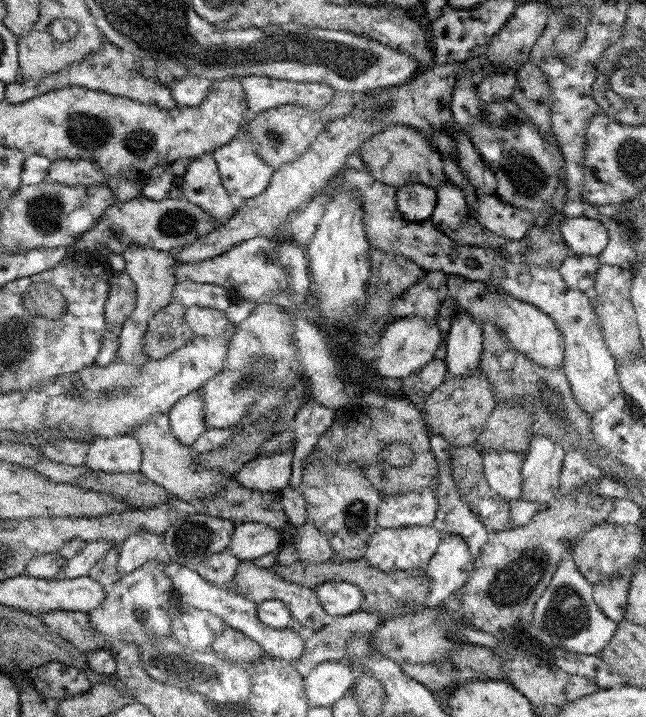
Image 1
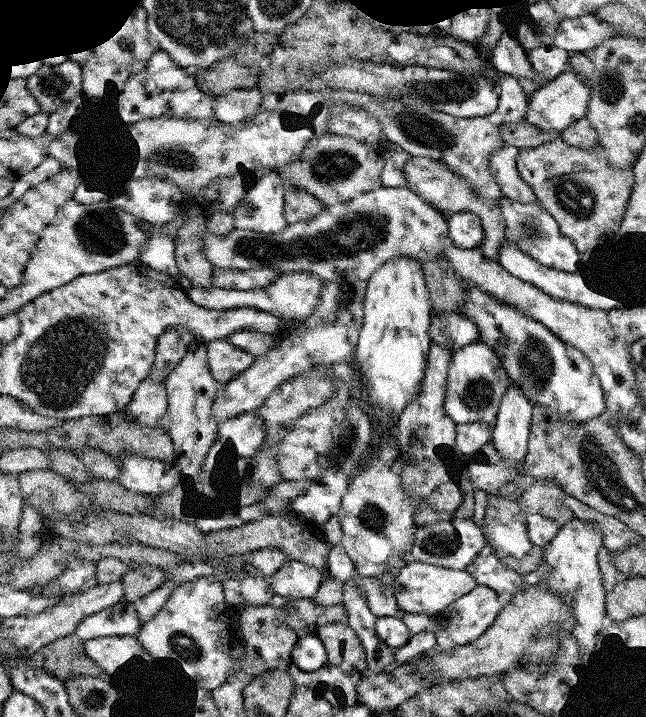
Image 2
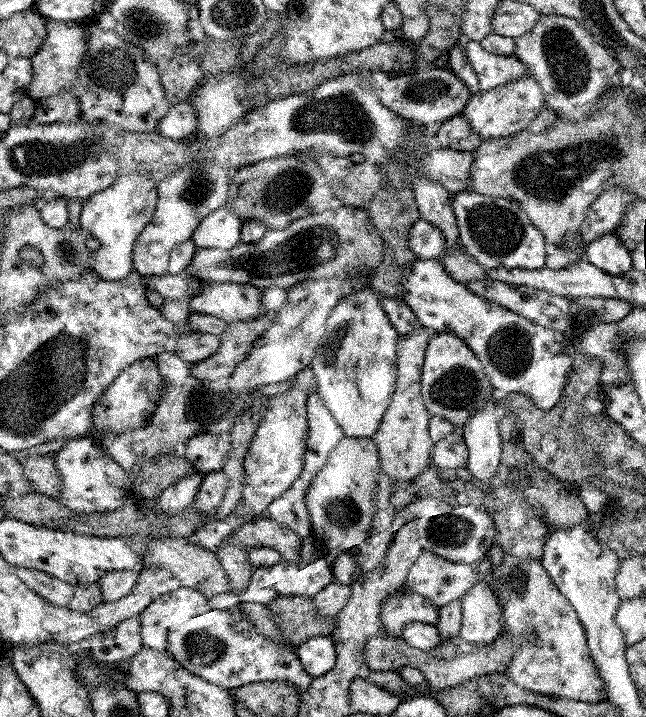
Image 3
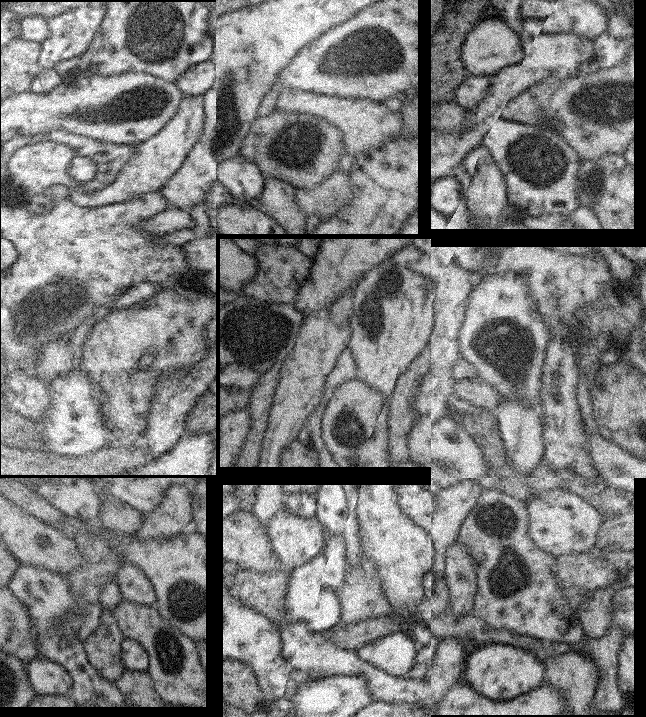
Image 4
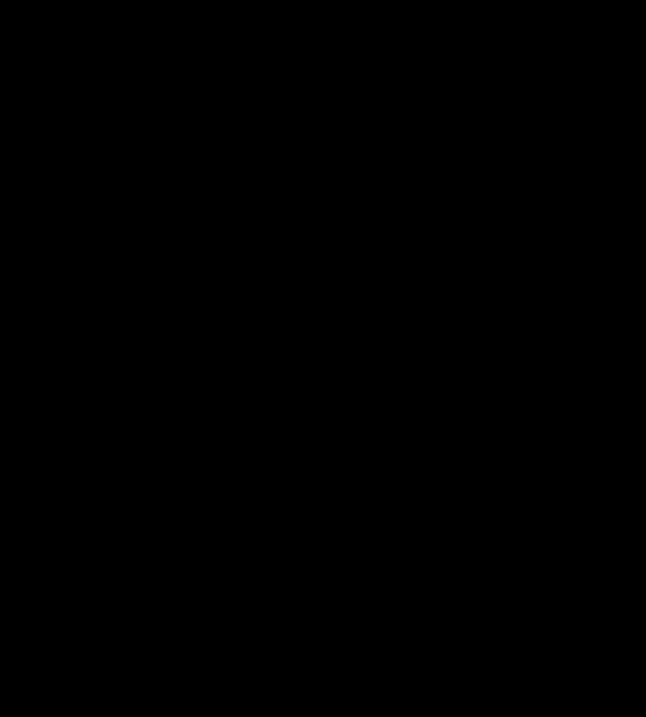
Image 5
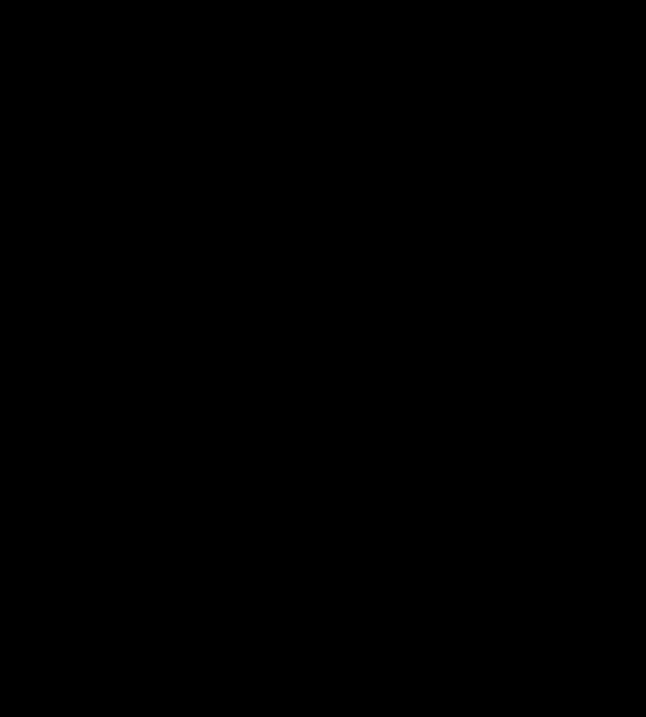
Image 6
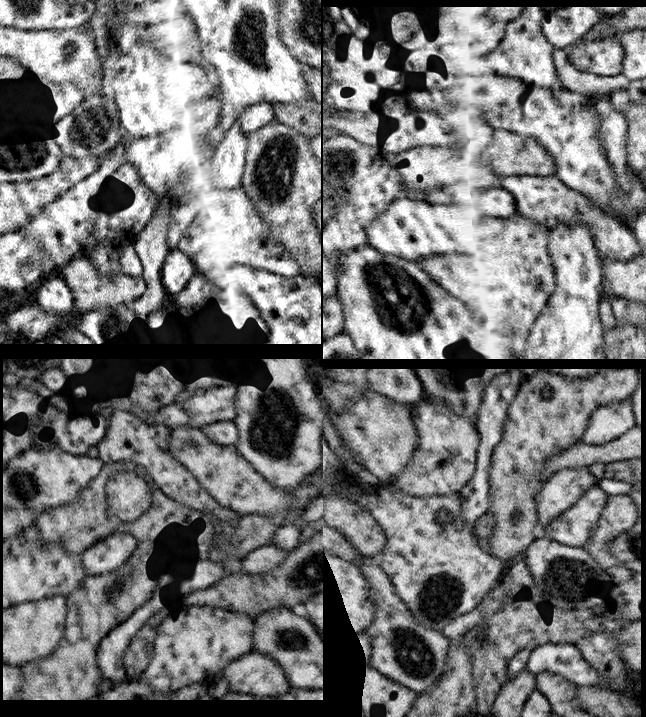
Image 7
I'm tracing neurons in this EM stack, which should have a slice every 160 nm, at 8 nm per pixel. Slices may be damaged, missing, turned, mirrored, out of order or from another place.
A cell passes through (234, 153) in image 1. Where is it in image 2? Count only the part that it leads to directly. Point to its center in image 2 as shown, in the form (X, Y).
(300, 206)

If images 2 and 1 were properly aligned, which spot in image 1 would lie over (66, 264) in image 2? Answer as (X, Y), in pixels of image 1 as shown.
(17, 249)

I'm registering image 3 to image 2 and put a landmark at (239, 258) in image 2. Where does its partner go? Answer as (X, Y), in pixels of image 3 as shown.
(194, 270)

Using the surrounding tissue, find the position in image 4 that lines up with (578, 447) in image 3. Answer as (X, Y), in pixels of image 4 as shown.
(619, 412)

